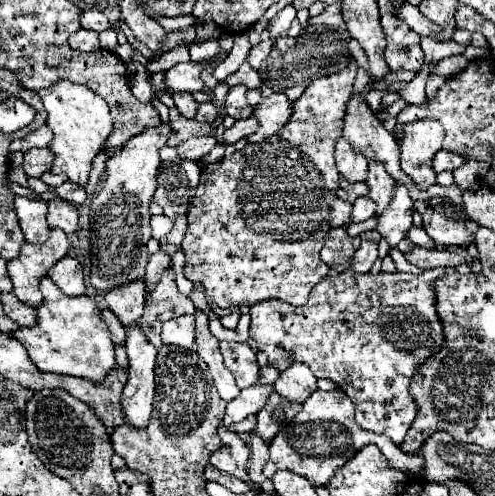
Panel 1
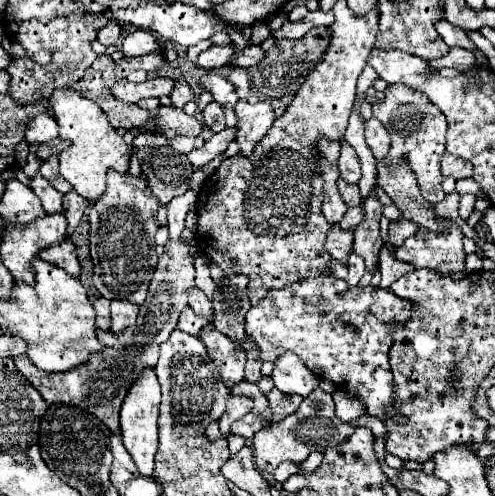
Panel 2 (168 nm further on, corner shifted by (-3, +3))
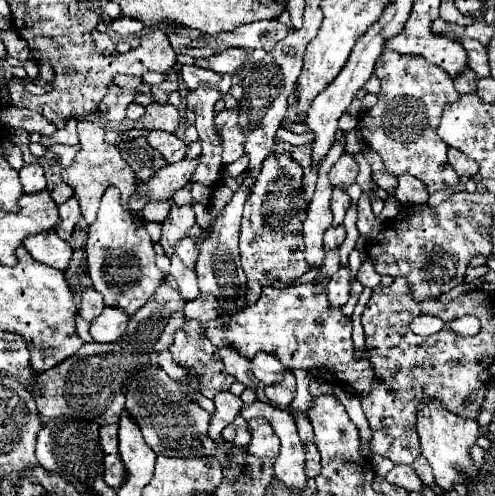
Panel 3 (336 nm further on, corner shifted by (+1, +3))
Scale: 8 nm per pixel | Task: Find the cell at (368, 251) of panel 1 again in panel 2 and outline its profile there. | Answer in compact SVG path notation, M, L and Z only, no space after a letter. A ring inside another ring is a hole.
M352 253L350 255L350 259L348 259L348 285L350 287L354 287L354 285L358 285L358 281L360 281L360 277L366 273L366 263L364 263L364 259L360 259L356 253Z

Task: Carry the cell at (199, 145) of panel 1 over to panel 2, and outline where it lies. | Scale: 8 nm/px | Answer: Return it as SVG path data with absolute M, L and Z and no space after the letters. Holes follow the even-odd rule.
M180 137L180 139L172 139L170 141L172 149L178 151L178 153L184 153L184 155L188 155L192 149L200 147L202 143L204 143L202 137Z

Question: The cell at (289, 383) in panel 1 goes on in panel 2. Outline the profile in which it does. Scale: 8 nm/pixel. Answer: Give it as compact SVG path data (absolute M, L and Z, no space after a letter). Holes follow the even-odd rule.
M292 353L282 355L282 359L274 363L272 379L274 387L288 395L296 393L300 397L308 397L318 387L316 375L312 375L312 371Z

